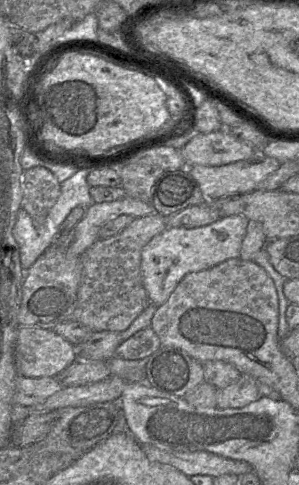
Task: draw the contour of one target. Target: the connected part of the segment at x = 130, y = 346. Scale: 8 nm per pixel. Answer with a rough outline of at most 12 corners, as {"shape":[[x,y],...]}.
{"shape":[[149,326],[120,343],[114,356],[148,359],[160,346]]}

